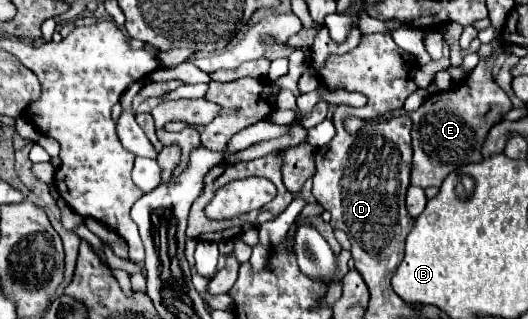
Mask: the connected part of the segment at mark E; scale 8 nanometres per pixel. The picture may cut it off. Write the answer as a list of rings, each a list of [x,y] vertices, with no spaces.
[[[492,60],[484,62],[474,68],[472,76],[468,76],[464,82],[456,86],[456,90],[440,92],[428,96],[422,106],[412,112],[412,150],[414,150],[414,162],[412,162],[412,184],[420,188],[428,186],[440,186],[444,178],[454,172],[458,166],[480,162],[482,160],[482,144],[488,134],[488,128],[492,128],[496,122],[502,122],[504,114],[512,110],[512,102],[508,94],[494,82],[492,78]]]

